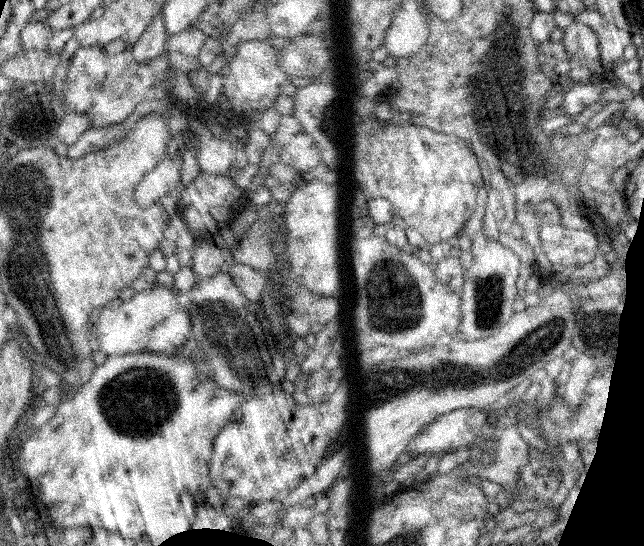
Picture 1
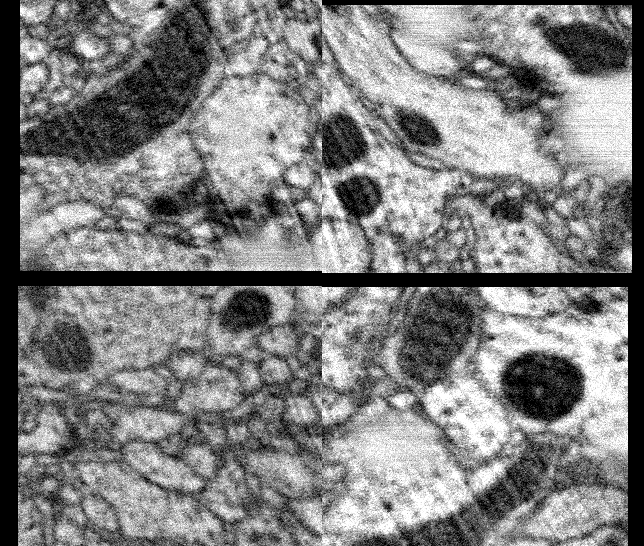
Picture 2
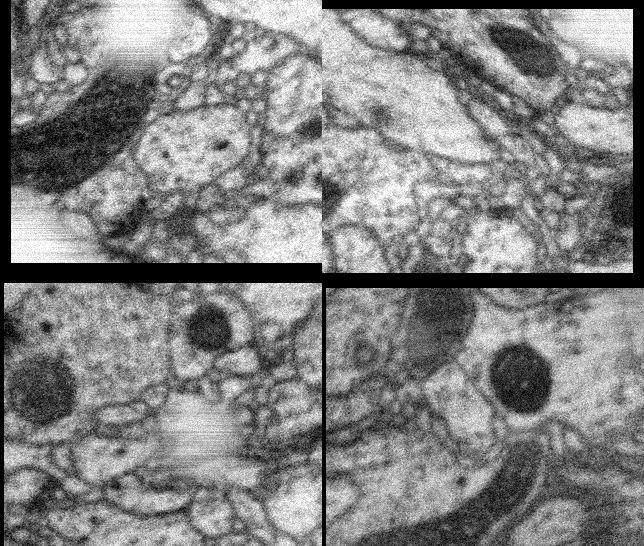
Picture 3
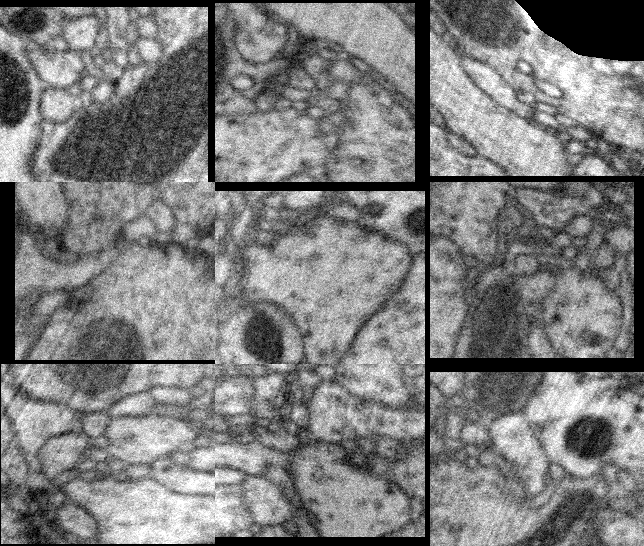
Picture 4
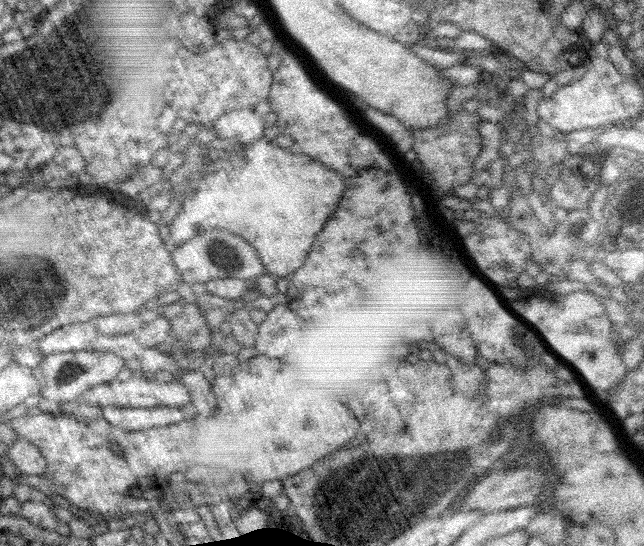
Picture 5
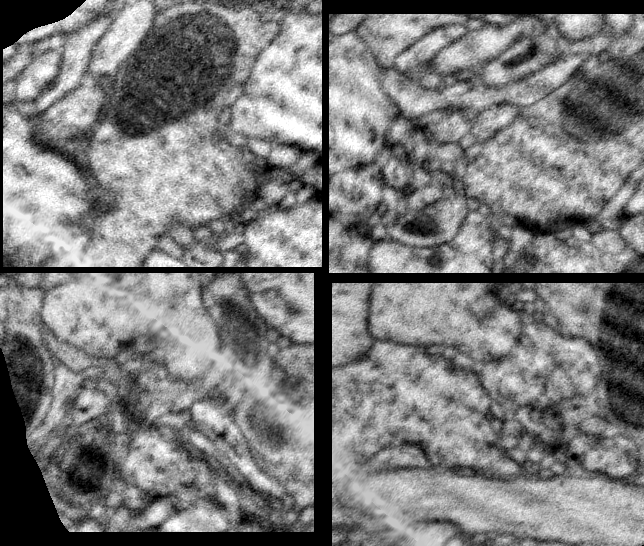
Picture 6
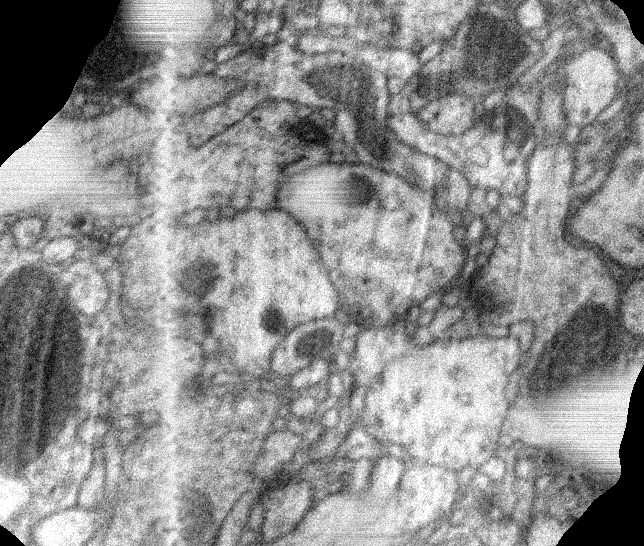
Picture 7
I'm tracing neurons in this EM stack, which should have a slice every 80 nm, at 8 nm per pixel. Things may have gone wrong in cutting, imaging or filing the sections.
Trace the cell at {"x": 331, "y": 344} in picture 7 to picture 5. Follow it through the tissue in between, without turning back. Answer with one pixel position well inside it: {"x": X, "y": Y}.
{"x": 215, "y": 254}

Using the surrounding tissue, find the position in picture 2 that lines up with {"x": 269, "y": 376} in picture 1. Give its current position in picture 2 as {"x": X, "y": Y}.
{"x": 459, "y": 295}

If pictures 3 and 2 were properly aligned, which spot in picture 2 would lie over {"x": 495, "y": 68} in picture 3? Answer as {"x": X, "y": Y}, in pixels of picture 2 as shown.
{"x": 549, "y": 73}

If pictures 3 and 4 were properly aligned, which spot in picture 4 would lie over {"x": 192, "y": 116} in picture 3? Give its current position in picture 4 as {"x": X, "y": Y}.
{"x": 261, "y": 120}

